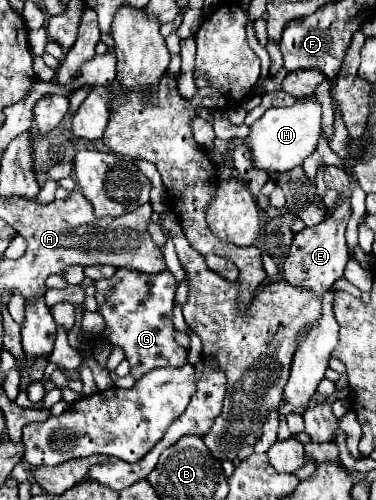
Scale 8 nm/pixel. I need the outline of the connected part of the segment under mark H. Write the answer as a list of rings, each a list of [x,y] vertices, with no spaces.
[[[308,99],[304,103],[294,103],[292,107],[272,107],[268,109],[252,127],[248,143],[252,149],[254,165],[262,171],[288,171],[304,163],[310,157],[320,139],[320,117],[322,107],[318,99]]]

